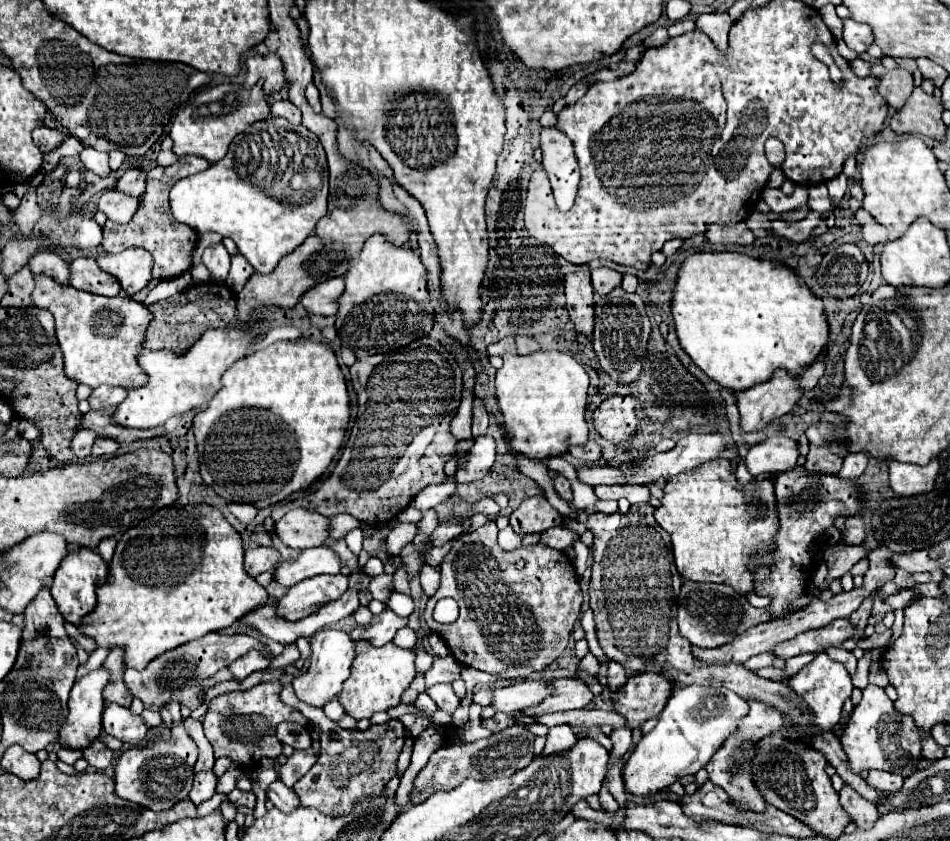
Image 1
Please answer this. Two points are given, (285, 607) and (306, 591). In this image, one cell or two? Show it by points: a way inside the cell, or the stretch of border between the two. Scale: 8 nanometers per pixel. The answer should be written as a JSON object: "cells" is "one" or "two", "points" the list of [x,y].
{"cells":"one","points":[[295,597]]}

